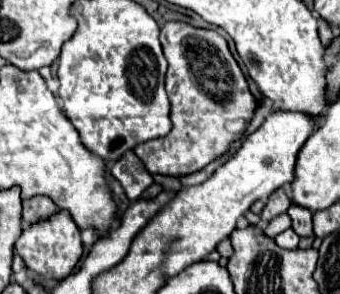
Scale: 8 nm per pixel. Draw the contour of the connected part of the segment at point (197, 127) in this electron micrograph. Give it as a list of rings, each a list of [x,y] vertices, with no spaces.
[[[167,22],[161,28],[161,46],[169,62],[165,86],[171,100],[173,130],[165,138],[139,144],[135,154],[149,174],[181,178],[203,170],[209,162],[229,152],[231,144],[243,138],[257,102],[247,88],[241,68],[229,52],[227,40],[215,30]]]

